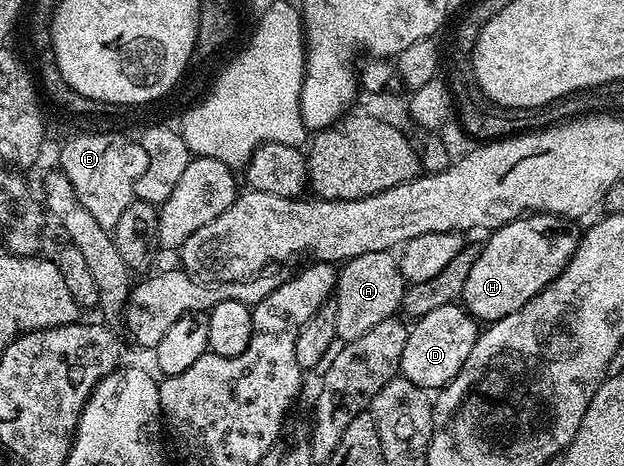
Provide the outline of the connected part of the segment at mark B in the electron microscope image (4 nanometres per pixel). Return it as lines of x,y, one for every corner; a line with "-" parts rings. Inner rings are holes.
77,134
61,146
59,169
71,180
79,204
95,218
99,228
110,232
119,224
119,216
134,202
135,182
147,168
147,153
140,141
125,134

